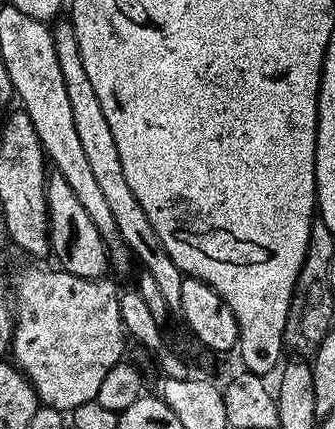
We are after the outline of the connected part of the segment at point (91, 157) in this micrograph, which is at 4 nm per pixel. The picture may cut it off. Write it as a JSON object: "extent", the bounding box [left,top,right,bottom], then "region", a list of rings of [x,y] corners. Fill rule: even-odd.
{"extent":[51,21,185,307],"region":[[[56,21],[51,31],[53,44],[56,46],[57,61],[61,66],[62,79],[65,82],[69,105],[73,108],[73,124],[77,124],[77,136],[85,156],[105,195],[109,209],[113,211],[113,220],[117,220],[117,232],[121,232],[121,240],[131,249],[132,259],[143,265],[142,269],[153,276],[153,284],[161,288],[168,307],[178,307],[181,300],[181,284],[185,275],[173,264],[169,252],[165,252],[165,244],[161,244],[161,236],[153,232],[153,224],[149,224],[149,216],[145,216],[145,208],[137,204],[137,196],[133,196],[133,188],[125,180],[125,171],[121,169],[121,156],[117,152],[117,140],[113,140],[113,131],[109,128],[109,120],[105,120],[105,112],[101,112],[101,100],[97,100],[97,92],[93,92],[93,83],[85,73],[85,64],[81,64],[81,48],[77,44],[77,32],[70,21]]]}

